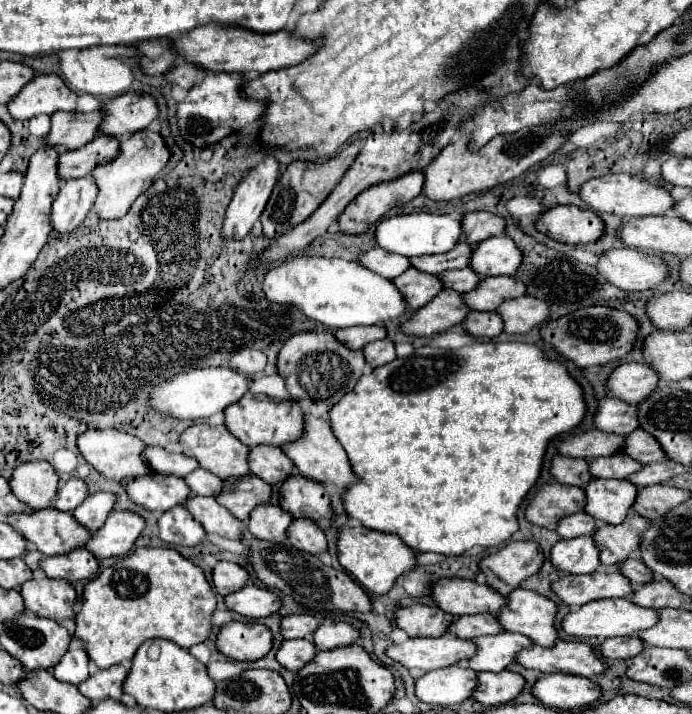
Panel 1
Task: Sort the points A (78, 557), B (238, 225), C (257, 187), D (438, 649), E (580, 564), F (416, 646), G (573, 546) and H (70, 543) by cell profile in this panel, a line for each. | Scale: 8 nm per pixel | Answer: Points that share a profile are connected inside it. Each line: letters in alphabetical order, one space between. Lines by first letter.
A
B C
D F
E G
H

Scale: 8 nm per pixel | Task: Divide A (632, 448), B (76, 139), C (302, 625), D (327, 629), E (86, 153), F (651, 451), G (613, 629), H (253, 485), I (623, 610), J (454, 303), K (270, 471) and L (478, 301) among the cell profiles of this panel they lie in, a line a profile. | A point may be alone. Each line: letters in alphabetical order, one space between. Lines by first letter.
A F
B
C
D
E
G I
H
J
K
L

